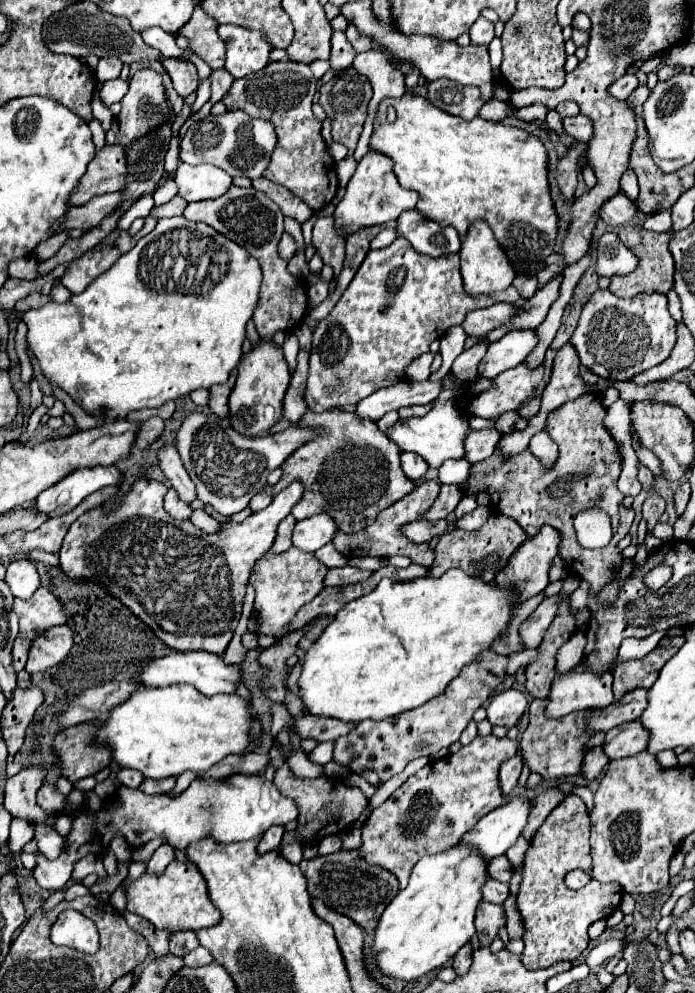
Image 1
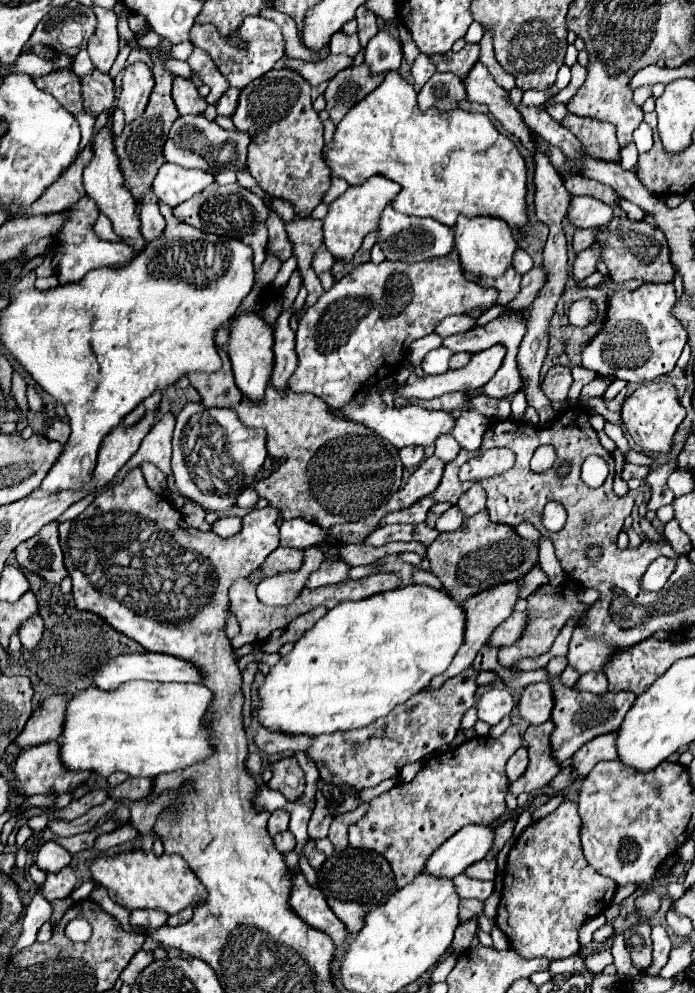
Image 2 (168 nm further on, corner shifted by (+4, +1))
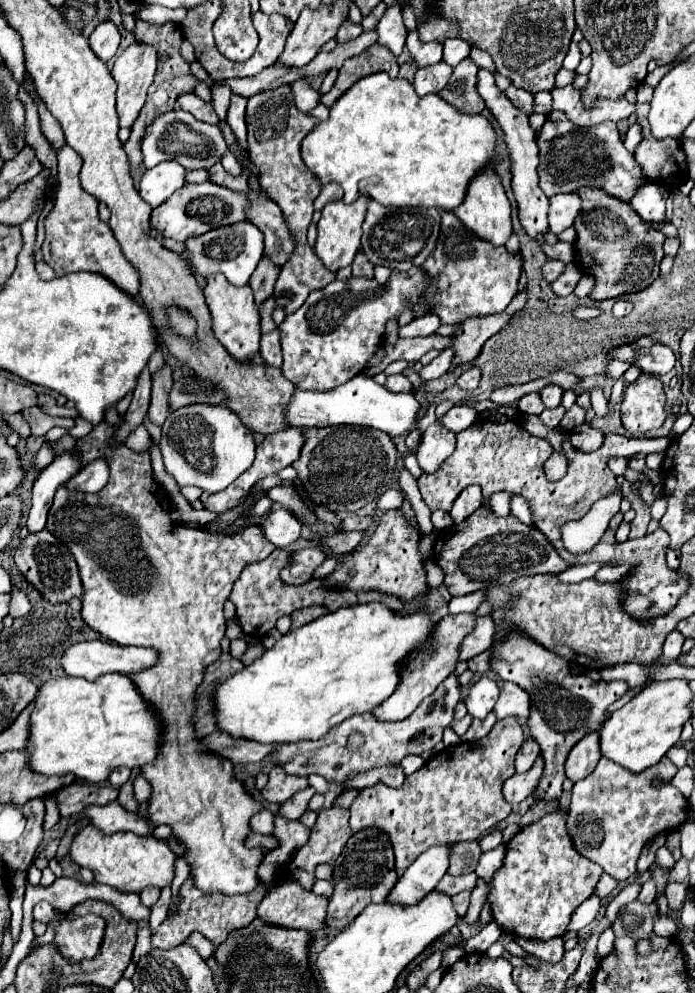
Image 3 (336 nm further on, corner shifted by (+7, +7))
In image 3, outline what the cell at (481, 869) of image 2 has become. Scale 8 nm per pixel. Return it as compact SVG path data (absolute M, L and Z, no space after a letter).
M477 841L453 843L449 847L449 875L465 875L473 873L481 857L481 847Z

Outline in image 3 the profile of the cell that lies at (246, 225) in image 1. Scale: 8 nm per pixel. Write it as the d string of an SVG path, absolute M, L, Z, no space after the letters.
M199 183L199 185L183 185L173 197L169 197L163 205L155 207L151 213L151 227L161 235L175 241L187 241L191 237L199 237L211 229L245 221L247 199L241 193L235 193L227 187L219 187L215 183Z

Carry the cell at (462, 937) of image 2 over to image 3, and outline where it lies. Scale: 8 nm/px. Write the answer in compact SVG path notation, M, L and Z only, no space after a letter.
M477 879L477 885L475 885L475 889L471 891L471 905L469 905L469 911L467 911L467 915L465 915L465 921L467 921L467 923L479 921L479 913L481 913L485 901L487 901L487 893L489 893L487 881Z

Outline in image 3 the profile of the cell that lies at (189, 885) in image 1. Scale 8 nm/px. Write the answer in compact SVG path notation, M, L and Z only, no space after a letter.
M85 825L77 829L69 855L77 865L91 869L97 883L131 893L141 893L145 887L161 889L169 885L175 875L173 863L177 859L175 853L169 849L169 843L163 839L157 839L153 835L141 837L127 831L103 835L95 825Z

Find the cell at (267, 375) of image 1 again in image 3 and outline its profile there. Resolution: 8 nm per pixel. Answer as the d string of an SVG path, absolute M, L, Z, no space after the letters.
M215 273L215 275L209 275L205 279L203 295L205 295L207 307L211 311L215 337L221 341L221 345L239 361L247 361L249 357L253 357L259 351L259 337L261 337L259 323L261 323L261 317L259 317L259 311L257 311L255 301L253 301L251 287L249 285L235 287L221 273L219 275Z

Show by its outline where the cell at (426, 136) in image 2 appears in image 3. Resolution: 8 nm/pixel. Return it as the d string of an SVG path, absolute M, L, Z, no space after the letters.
M387 73L361 77L349 87L331 107L329 119L321 121L301 145L301 157L313 175L327 183L339 183L345 191L343 201L353 203L359 199L359 181L377 177L379 183L365 187L367 197L393 207L435 207L439 211L453 211L461 205L467 185L473 175L487 163L495 163L495 131L483 115L465 115L453 109L437 95L417 97L407 79L391 79Z

